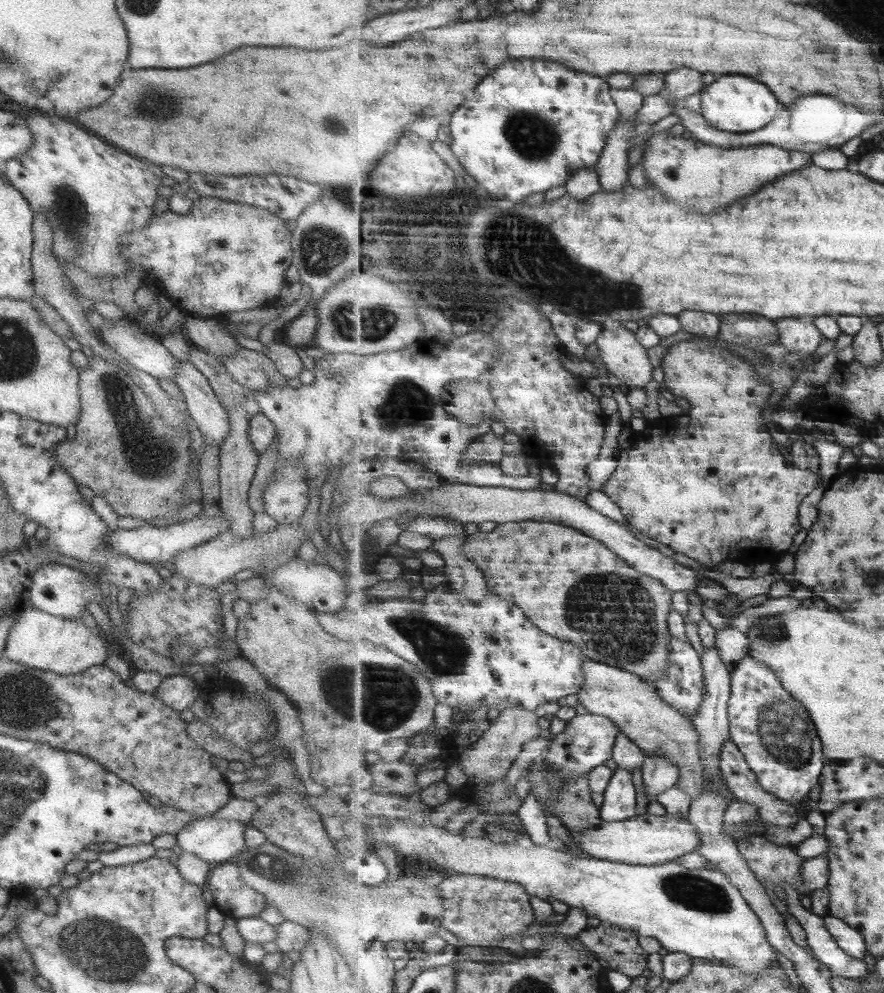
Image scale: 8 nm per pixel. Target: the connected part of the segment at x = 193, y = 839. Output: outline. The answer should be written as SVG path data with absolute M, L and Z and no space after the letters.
M206 816L182 827L176 835L177 845L212 866L233 862L247 847L247 828L247 822Z

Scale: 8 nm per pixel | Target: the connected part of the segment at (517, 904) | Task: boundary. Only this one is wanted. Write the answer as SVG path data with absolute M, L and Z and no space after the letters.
M457 873L440 885L447 908L443 926L465 945L498 948L500 942L508 939L518 940L519 944L524 932L537 923L534 898L520 882Z

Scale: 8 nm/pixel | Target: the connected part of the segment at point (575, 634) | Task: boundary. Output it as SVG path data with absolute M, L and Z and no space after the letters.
M507 522L498 524L489 533L479 531L468 536L465 553L484 571L491 592L516 602L530 620L548 634L580 646L588 660L621 667L639 675L650 685L670 671L670 648L674 637L670 615L674 591L662 580L634 568L601 540L555 522Z

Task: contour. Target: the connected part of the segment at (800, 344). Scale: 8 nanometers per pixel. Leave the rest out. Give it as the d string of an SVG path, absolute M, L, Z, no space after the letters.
M798 317L780 319L777 326L781 332L781 343L786 344L793 352L803 352L803 354L814 354L818 352L822 340L826 336L809 319L799 319Z

